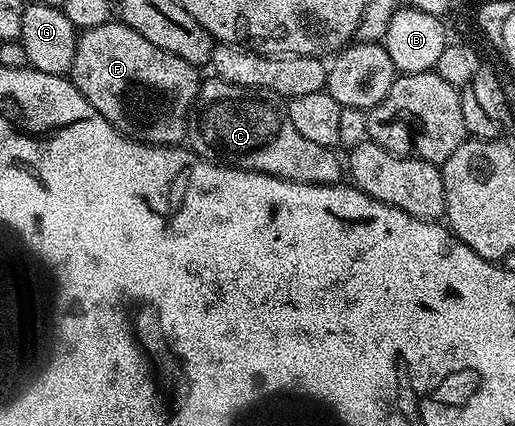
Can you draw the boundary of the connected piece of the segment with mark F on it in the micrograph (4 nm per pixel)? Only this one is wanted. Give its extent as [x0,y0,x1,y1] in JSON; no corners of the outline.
[70,22,202,146]

